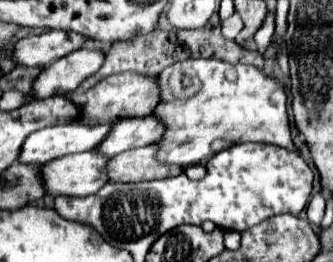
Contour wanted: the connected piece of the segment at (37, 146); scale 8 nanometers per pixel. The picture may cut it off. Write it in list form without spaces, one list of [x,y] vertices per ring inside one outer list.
[[[75,122],[59,124],[51,128],[37,130],[27,136],[21,146],[19,162],[21,164],[47,164],[55,158],[87,152],[95,148],[109,132],[109,126],[81,126]]]

